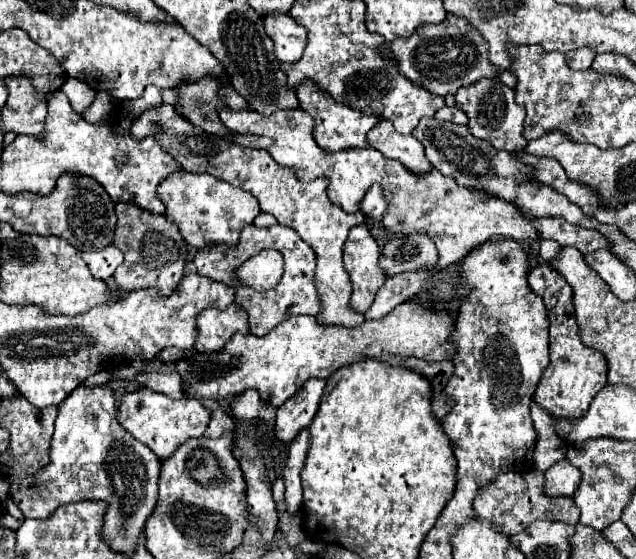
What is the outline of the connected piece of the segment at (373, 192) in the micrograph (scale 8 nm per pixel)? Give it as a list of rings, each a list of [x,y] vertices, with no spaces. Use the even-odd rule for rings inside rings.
[[[372,185],[372,187],[368,189],[368,193],[366,193],[360,209],[362,209],[362,213],[370,215],[370,219],[368,219],[370,223],[374,221],[374,227],[372,227],[374,233],[376,233],[376,231],[384,231],[384,227],[380,225],[380,217],[382,217],[384,211],[386,211],[386,201],[384,201],[384,197],[382,197],[380,185]]]

